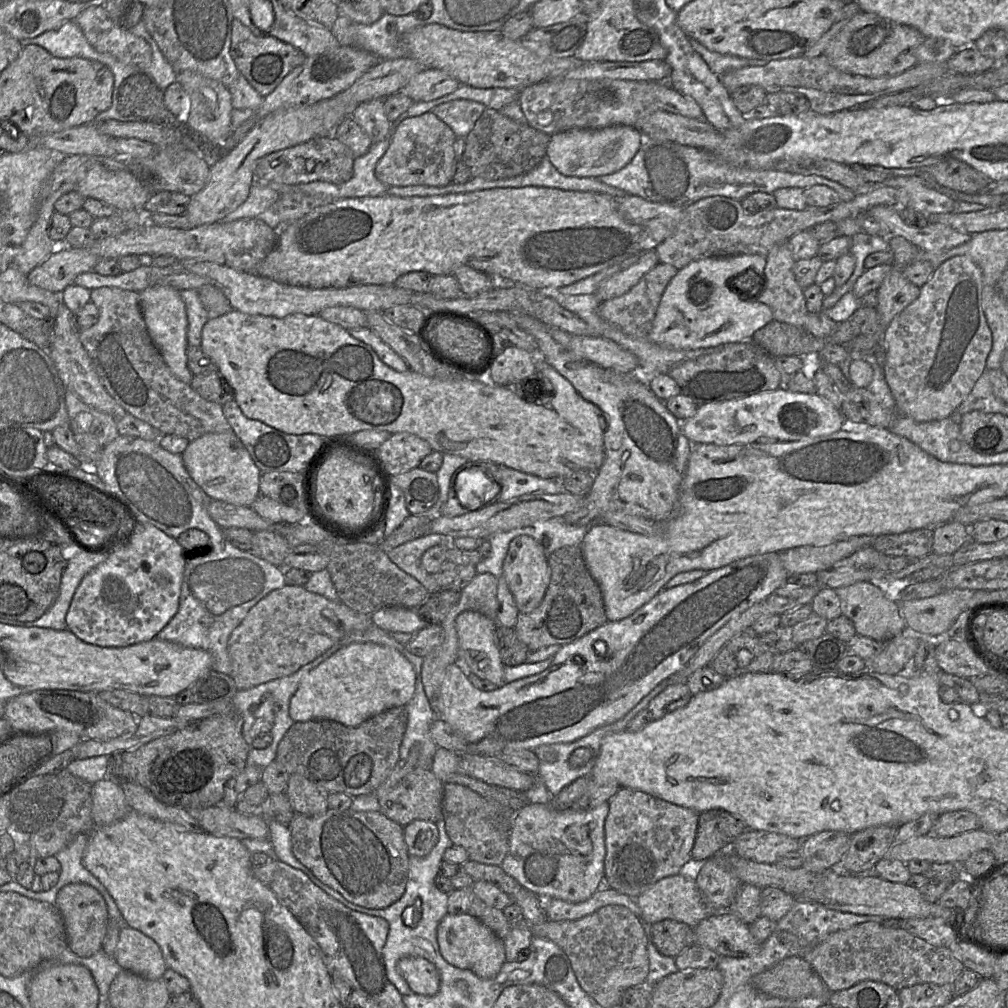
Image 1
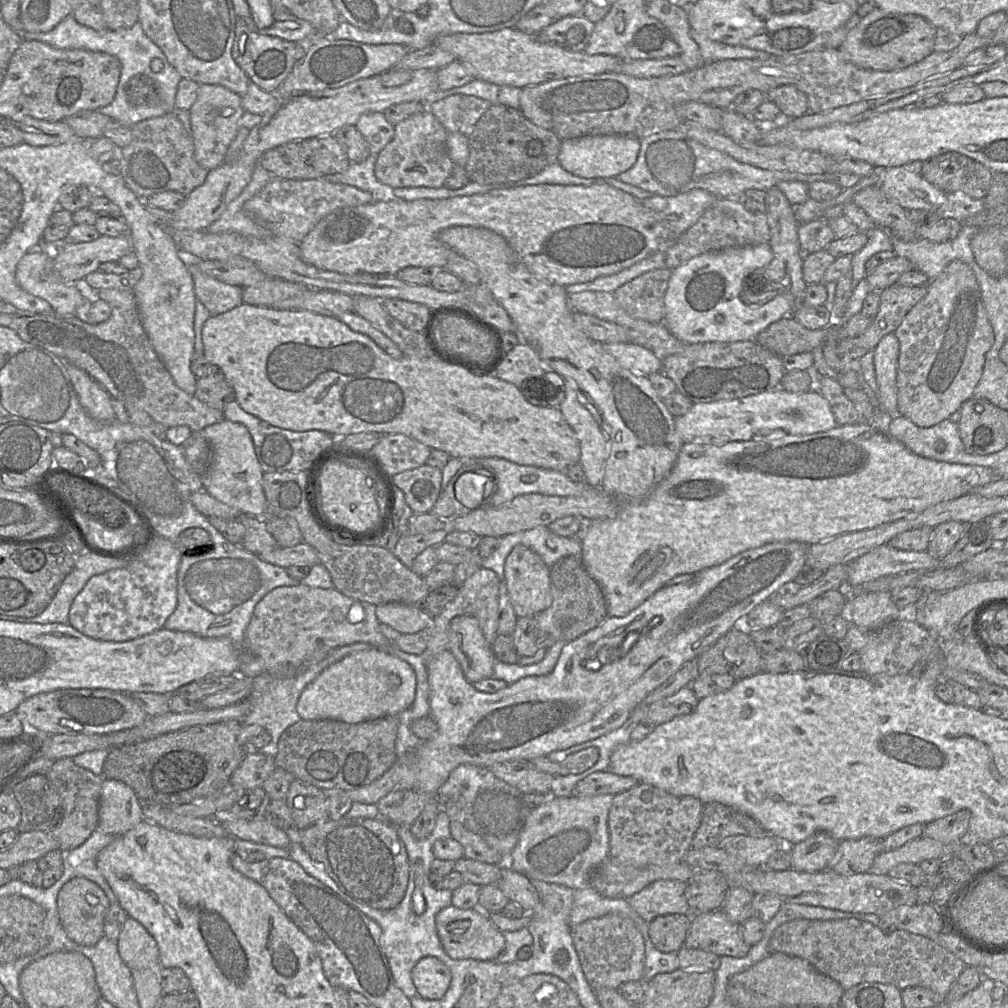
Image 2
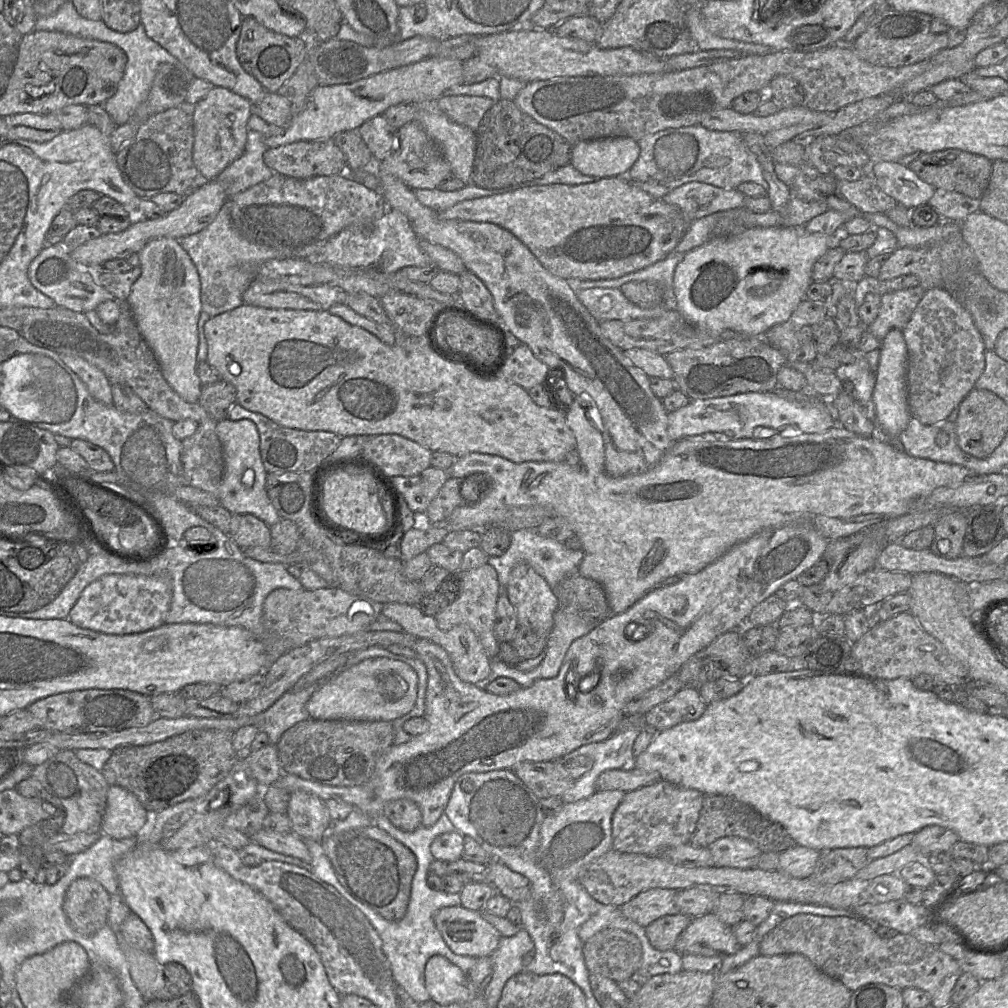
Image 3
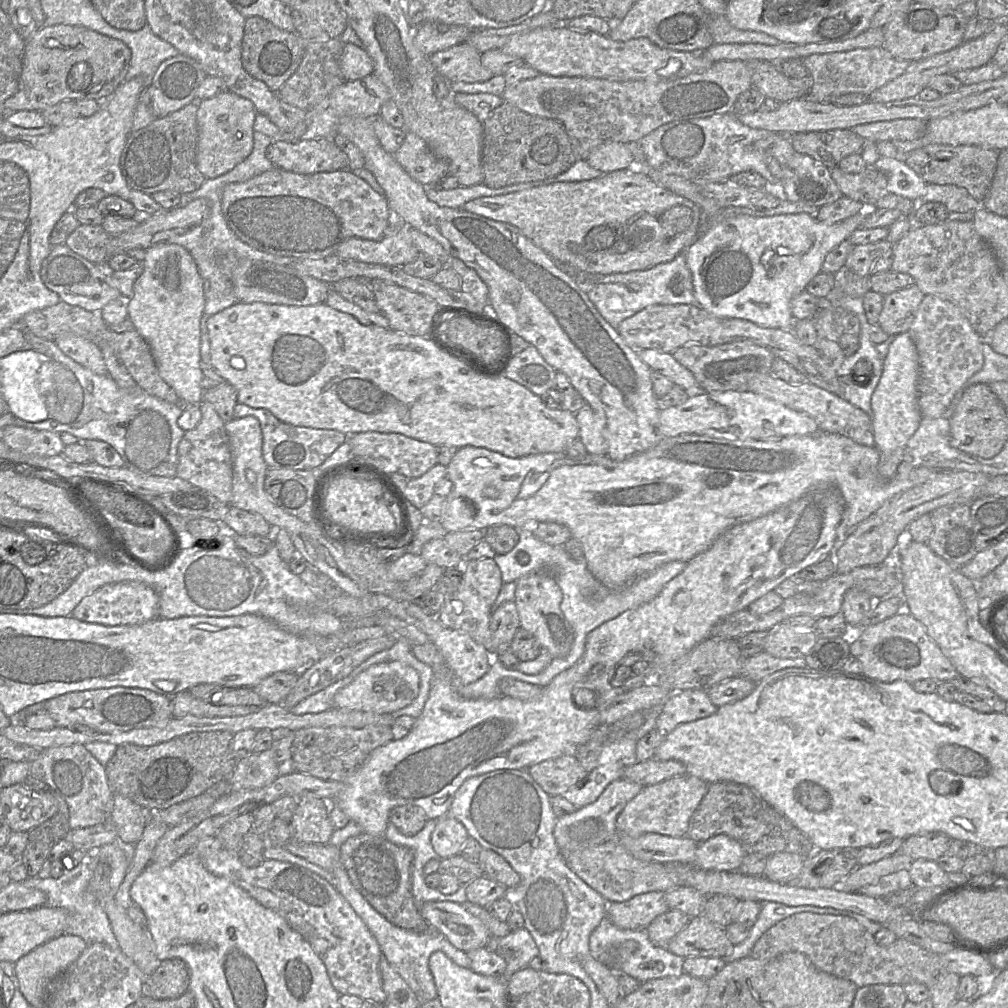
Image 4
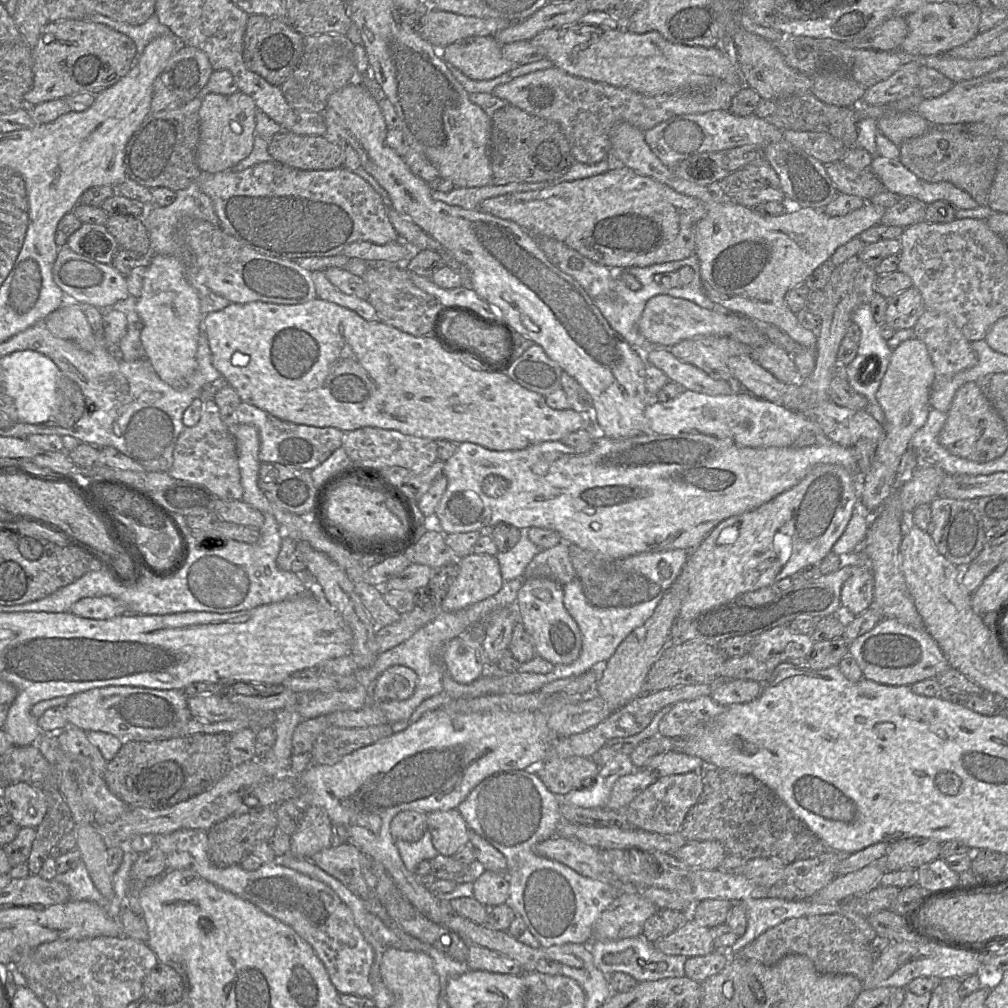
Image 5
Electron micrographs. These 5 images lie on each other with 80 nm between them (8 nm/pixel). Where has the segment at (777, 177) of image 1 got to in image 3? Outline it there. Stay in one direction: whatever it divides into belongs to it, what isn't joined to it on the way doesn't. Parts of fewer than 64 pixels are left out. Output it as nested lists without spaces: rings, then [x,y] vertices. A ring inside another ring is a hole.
[[[700,124],[679,128],[668,128],[643,136],[638,141],[640,152],[636,162],[627,172],[630,181],[653,183],[675,189],[689,182],[701,182],[722,189],[737,189],[743,182],[755,182],[767,191],[768,182],[763,177],[763,169],[757,156],[749,150],[740,132],[715,131]]]

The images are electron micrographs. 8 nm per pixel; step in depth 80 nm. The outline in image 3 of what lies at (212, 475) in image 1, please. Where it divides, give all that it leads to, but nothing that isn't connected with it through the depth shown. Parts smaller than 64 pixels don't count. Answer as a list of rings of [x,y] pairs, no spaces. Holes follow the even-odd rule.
[[[223,419],[217,422],[215,431],[222,445],[224,459],[224,473],[218,492],[220,505],[232,514],[254,515],[268,526],[279,522],[282,518],[266,491],[268,473],[261,460],[260,438],[255,423],[249,419]]]

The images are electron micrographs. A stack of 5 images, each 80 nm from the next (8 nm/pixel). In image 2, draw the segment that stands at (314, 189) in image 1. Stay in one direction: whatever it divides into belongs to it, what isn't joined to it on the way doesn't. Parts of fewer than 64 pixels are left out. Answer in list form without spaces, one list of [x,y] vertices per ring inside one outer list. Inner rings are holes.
[[[370,153],[370,155],[364,161],[360,163],[351,163],[345,172],[321,177],[321,179],[327,180],[331,183],[354,186],[362,191],[367,191],[376,195],[377,198],[383,198],[387,195],[388,190],[393,189],[388,189],[386,186],[380,183],[375,176],[374,168],[376,160],[378,158],[378,154],[379,153]]]

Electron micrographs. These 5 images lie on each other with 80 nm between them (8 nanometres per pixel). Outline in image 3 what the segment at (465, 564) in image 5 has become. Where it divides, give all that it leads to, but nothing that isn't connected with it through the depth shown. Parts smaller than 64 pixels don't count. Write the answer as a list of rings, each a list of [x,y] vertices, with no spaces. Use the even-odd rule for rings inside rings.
[[[488,563],[468,572],[460,573],[460,591],[458,596],[435,616],[439,629],[449,631],[456,625],[465,624],[469,626],[478,636],[487,655],[491,659],[496,658],[499,650],[499,641],[494,633],[494,624],[497,600],[500,593],[501,585],[498,581],[497,571]]]

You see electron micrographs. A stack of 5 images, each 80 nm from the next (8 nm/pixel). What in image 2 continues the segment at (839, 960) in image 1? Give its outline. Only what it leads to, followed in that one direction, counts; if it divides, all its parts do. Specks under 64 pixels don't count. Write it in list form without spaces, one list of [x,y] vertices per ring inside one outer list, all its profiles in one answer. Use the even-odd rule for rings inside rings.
[[[795,919],[781,924],[769,940],[769,953],[783,953],[807,960],[846,991],[864,982],[891,984],[900,990],[910,986],[931,989],[946,997],[965,963],[930,938],[906,930],[885,934],[879,927],[857,919]]]

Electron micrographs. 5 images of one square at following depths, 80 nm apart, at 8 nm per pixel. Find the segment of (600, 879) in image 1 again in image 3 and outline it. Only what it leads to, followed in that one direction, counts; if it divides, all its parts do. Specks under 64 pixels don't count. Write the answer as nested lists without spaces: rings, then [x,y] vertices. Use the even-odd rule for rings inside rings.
[[[595,792],[586,799],[565,803],[555,814],[546,816],[540,831],[538,863],[558,878],[577,880],[579,871],[612,848],[612,816],[626,792]]]

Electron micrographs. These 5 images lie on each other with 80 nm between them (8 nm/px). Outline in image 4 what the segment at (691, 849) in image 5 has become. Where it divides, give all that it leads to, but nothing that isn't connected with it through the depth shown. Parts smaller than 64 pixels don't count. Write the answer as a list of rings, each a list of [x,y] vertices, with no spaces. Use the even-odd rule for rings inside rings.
[[[719,834],[697,845],[694,865],[704,870],[736,871],[746,854],[735,839]]]

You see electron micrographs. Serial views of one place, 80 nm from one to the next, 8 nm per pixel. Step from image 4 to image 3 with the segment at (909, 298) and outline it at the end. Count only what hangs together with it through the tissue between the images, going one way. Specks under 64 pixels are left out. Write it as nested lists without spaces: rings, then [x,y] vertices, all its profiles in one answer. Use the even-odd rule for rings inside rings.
[[[920,285],[881,295],[881,305],[874,322],[865,328],[879,341],[891,330],[903,330],[926,290]]]

